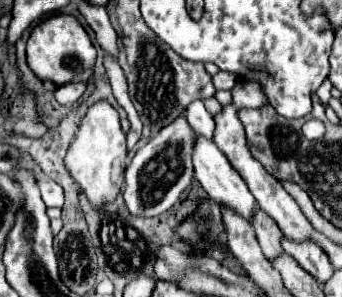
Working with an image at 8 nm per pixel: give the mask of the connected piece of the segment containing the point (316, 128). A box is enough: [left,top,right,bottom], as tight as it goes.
[302,119,325,141]

